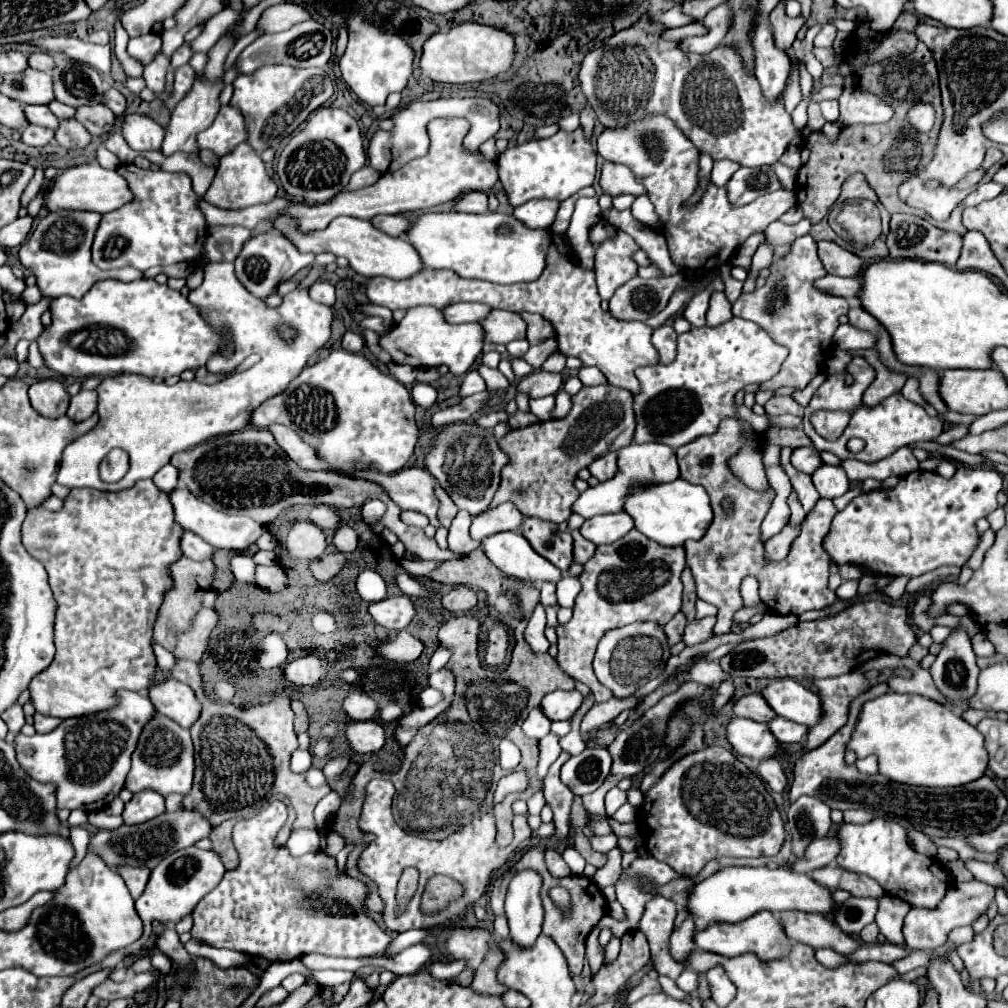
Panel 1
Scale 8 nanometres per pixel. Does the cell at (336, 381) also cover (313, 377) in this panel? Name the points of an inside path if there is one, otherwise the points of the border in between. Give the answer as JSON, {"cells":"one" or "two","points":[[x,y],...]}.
{"cells":"one","points":[[320,381]]}

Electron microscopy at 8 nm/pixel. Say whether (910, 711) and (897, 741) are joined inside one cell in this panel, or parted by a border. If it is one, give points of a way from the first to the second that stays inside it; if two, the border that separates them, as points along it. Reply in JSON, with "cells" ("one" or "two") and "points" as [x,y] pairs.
{"cells":"one","points":[[895,731]]}

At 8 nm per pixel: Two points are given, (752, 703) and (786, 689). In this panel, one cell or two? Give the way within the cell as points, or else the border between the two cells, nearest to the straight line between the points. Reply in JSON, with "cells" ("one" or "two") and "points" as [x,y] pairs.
{"cells":"two","points":[[761,693],[763,695],[763,698],[765,698],[765,700],[768,702],[768,705],[771,708],[773,708],[773,710],[778,715]]}

